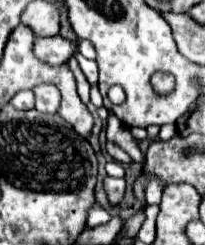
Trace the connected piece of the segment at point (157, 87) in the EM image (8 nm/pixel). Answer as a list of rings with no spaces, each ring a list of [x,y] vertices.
[[[156,73],[152,77],[152,87],[156,93],[170,93],[172,85],[174,85],[174,81],[172,81],[172,75],[168,75],[168,73]]]

